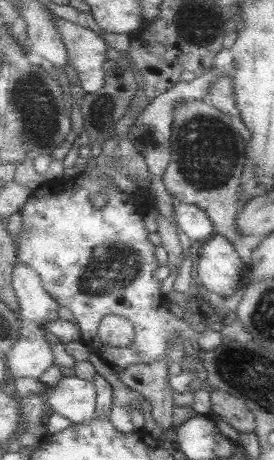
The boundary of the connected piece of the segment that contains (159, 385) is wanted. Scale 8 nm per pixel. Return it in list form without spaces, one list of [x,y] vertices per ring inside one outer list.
[[[158,360],[152,364],[136,364],[126,368],[116,380],[116,384],[136,390],[152,404],[152,416],[162,430],[168,430],[172,426],[172,416],[176,408],[168,366],[170,362],[166,360]]]

